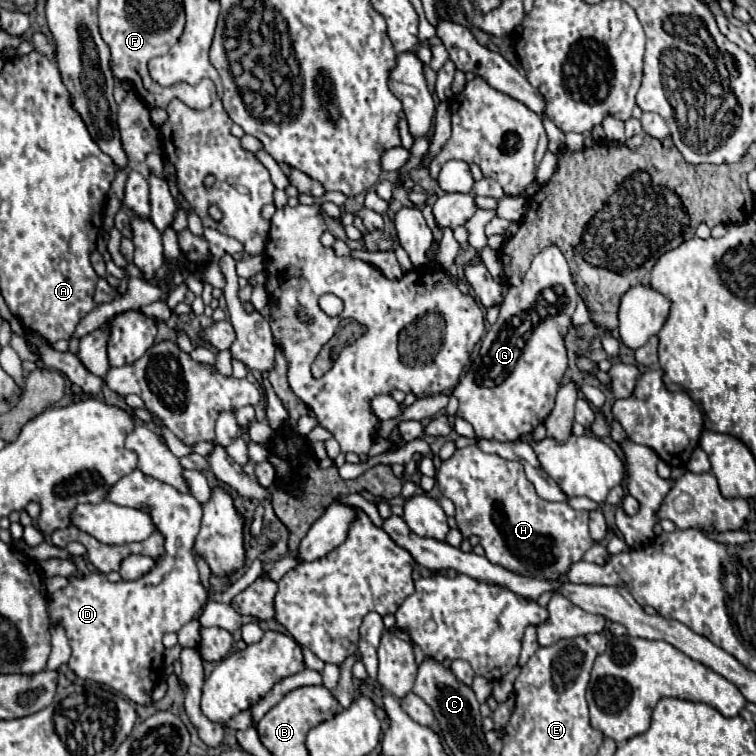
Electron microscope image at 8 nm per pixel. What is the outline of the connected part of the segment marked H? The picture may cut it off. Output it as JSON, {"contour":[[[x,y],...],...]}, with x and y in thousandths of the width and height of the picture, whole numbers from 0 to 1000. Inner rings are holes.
{"contour":[[[631,589],[602,594],[602,599],[586,610],[578,628],[578,642],[589,657],[602,665],[602,687],[615,710],[631,708],[642,726],[642,737],[668,753],[710,766],[739,766],[750,758],[758,742],[769,742],[771,731],[784,721],[779,708],[779,676],[761,676],[750,665],[729,665],[708,652],[705,639],[694,631],[692,615],[665,607],[660,602],[639,599]]]}

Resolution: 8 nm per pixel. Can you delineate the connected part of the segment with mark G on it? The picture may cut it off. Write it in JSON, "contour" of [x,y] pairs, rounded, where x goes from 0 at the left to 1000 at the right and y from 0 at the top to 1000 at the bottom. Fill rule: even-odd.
{"contour":[[[731,324],[708,337],[687,380],[687,390],[676,390],[673,380],[657,427],[647,433],[636,451],[636,475],[626,480],[599,517],[607,528],[604,552],[620,557],[631,578],[684,583],[702,573],[731,544],[734,520],[750,488],[745,448],[753,438],[763,398],[766,388],[755,369],[753,351],[745,335]]]}

